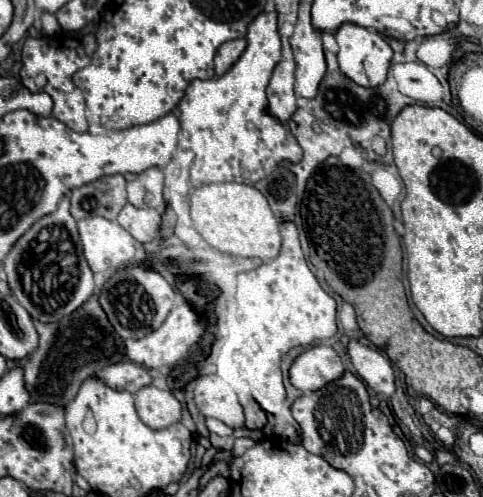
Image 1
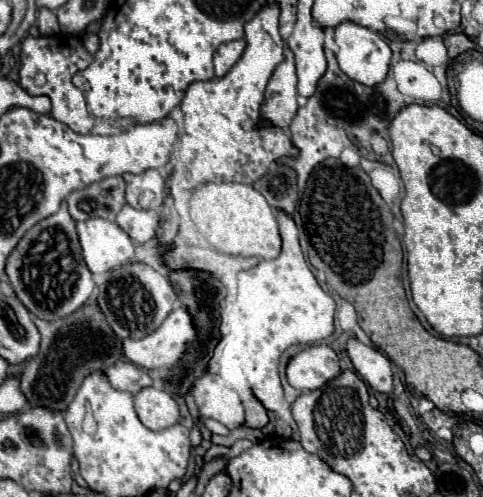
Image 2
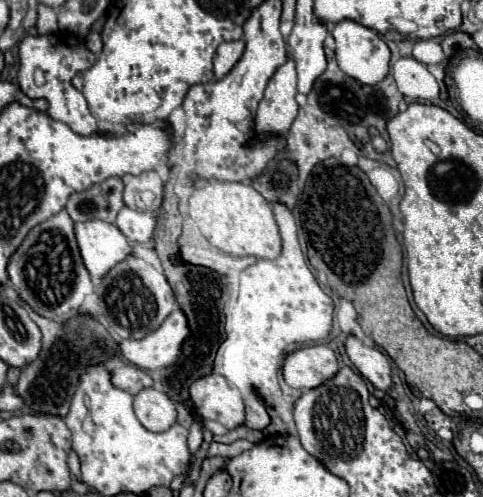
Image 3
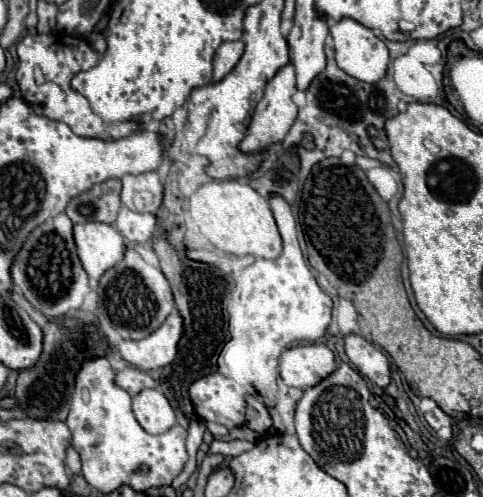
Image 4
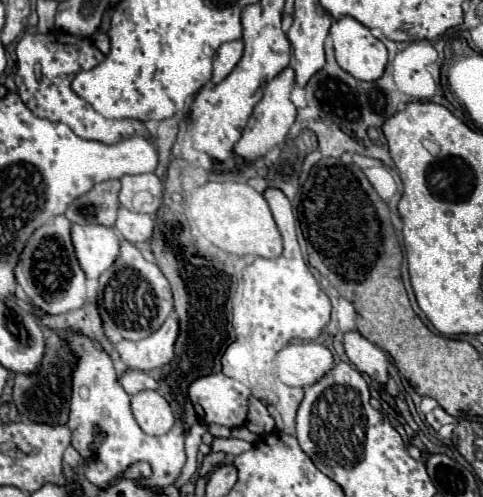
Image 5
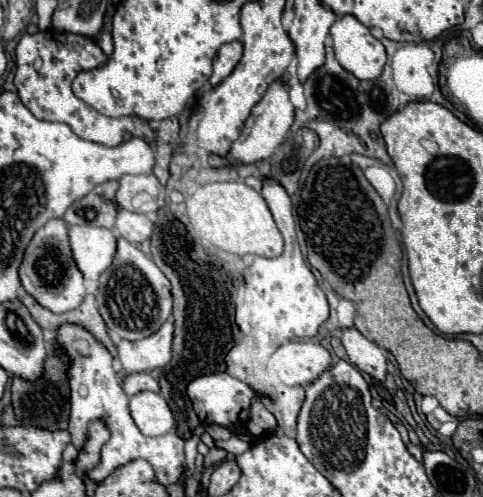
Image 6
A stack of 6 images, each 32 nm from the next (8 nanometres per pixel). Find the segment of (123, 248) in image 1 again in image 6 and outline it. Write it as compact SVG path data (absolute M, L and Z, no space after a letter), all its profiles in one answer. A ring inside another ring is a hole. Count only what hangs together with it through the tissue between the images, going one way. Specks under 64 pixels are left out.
M70 226L72 254L86 280L98 280L98 276L112 264L116 240L118 236L106 228Z

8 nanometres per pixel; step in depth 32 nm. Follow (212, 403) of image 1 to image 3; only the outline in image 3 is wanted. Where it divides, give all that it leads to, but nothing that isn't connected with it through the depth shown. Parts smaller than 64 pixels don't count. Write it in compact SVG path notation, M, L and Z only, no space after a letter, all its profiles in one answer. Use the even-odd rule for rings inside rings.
M218 374L196 380L190 388L190 398L204 420L216 420L230 430L244 424L244 402L238 388Z

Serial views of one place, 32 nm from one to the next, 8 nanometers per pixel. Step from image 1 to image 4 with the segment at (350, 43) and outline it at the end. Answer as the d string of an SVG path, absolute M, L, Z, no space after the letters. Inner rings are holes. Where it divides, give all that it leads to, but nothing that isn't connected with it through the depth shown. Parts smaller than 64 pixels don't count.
M344 18L340 22L334 22L330 28L330 34L334 38L334 50L336 50L336 62L338 66L348 72L352 78L360 80L360 82L368 82L368 84L376 84L378 80L382 80L386 76L388 70L388 62L390 62L390 54L386 44L374 36L374 32L366 26L362 26L360 22L352 20L352 18Z

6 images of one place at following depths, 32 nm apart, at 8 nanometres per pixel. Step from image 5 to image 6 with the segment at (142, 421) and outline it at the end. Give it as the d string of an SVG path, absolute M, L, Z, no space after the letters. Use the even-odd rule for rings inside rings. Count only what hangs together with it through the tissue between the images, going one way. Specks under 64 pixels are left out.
M138 392L130 398L130 414L146 436L162 436L172 430L174 416L166 400L156 392Z

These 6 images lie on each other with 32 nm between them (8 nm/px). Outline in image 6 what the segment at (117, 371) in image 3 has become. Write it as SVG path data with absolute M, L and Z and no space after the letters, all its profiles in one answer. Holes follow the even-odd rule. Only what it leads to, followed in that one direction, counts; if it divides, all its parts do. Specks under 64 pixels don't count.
M134 372L134 374L124 376L122 388L124 388L124 392L126 392L128 396L134 396L134 394L138 394L138 392L142 392L142 390L160 392L158 382L156 382L150 374L146 374L146 372Z

